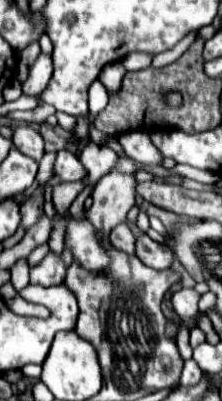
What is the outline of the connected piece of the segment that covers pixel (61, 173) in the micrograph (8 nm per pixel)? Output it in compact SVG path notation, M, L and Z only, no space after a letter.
M58 151L54 163L54 175L60 177L64 183L70 183L82 179L86 175L86 169L78 161L78 157L72 155L70 151Z

